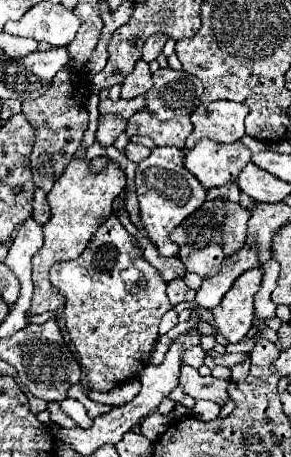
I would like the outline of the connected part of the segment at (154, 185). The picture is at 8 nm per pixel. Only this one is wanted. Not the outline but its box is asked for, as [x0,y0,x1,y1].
[134,147,206,257]

